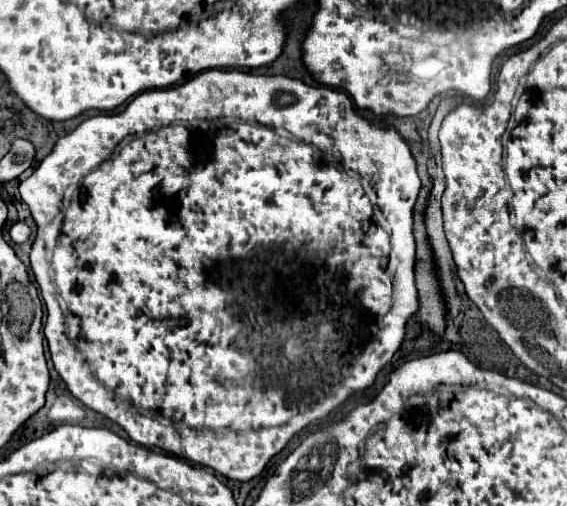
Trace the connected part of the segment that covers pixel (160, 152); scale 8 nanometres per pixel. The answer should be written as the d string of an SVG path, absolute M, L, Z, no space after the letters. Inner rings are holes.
M216 69L216 71L204 71L204 73L196 75L192 81L188 81L188 83L184 83L184 85L178 85L178 87L156 89L156 91L144 91L144 93L140 93L140 95L138 95L122 113L90 117L90 119L86 119L82 125L78 125L72 133L68 133L68 135L64 135L62 139L58 139L58 143L54 145L52 153L34 169L34 173L32 173L26 181L20 183L20 195L22 195L22 199L26 201L26 205L30 207L30 213L32 213L32 217L34 217L36 225L38 225L38 237L36 237L36 241L34 241L34 245L32 245L29 258L31 270L34 271L35 280L41 291L41 297L46 300L48 317L44 327L44 335L46 335L46 339L48 339L52 363L54 363L56 371L60 373L60 377L66 381L70 393L72 393L78 401L82 401L86 407L90 407L90 409L94 409L94 411L106 415L106 417L112 419L114 423L118 423L118 425L120 425L120 427L122 427L138 445L150 447L150 449L162 449L162 451L166 451L166 453L170 453L170 455L176 455L176 457L182 457L182 459L186 459L186 461L192 461L192 463L210 467L210 469L214 469L216 473L220 473L220 475L224 475L224 477L228 477L228 479L250 481L252 477L260 475L262 469L266 467L266 463L286 447L286 443L292 439L292 435L294 435L296 431L304 429L304 427L310 425L312 421L326 419L326 417L330 415L330 411L334 411L340 403L344 403L344 401L348 399L348 395L352 395L354 391L366 389L366 387L376 379L378 371L380 371L380 369L392 359L392 355L398 351L398 347L400 347L400 343L402 343L402 339L404 339L406 321L408 321L408 319L416 313L416 309L418 309L418 291L416 291L414 271L416 262L416 245L413 235L414 212L412 211L414 210L416 197L418 197L418 191L420 191L420 177L418 177L418 173L416 173L416 161L414 161L414 157L412 157L412 153L410 153L410 149L408 149L408 143L402 139L402 135L400 135L394 127L380 127L380 125L368 123L364 117L358 115L358 111L354 109L354 105L352 105L352 101L348 99L348 95L342 93L342 91L338 91L338 89L320 87L320 85L306 85L306 83L302 83L302 81L298 81L298 79L290 79L290 77L282 77L282 75L270 77L270 75L252 75L252 73L244 73L244 71L224 71L224 69L218 71L218 69ZM335 160L340 162L340 165L334 163ZM80 177L86 179L86 207L66 207L66 211L64 211L64 223L62 223L64 227L60 229L60 235L58 235L58 241L56 241L56 249L54 249L54 257L48 259L46 249L44 249L44 227L50 225L50 223L54 221L54 217L62 211L62 197L64 197L66 187L68 187L70 183L76 183ZM374 209L379 210L380 213L382 212L384 217L386 217L386 220L372 220L379 219L379 217L375 217L377 214L374 212ZM400 295L408 295L408 301L400 301ZM348 301L360 301L360 307L368 309L374 317L384 317L384 313L390 309L390 311L386 313L386 317L384 317L384 327L377 333L379 340L370 340L372 337L362 337L362 339L358 339L358 325L356 325L356 317L354 317L354 315L356 315L356 309L354 309L354 311L350 309L350 315L348 315ZM238 323L240 323L240 355L238 355ZM286 323L288 323L288 359L286 359ZM254 329L256 329L256 369L254 369Z

